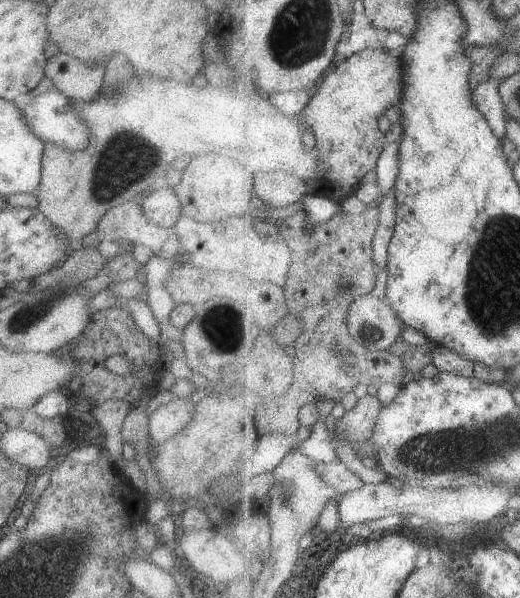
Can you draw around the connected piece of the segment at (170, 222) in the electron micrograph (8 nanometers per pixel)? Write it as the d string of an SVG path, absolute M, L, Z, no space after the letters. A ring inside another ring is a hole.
M159 188L142 201L141 206L147 219L159 227L172 229L181 215L177 194L171 188Z

